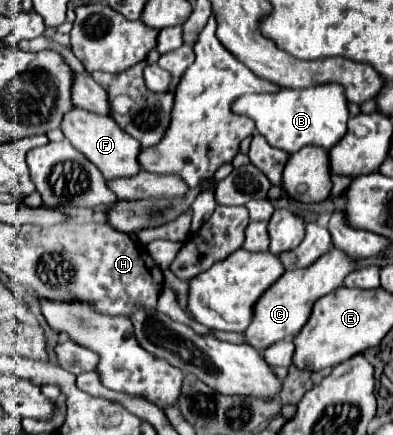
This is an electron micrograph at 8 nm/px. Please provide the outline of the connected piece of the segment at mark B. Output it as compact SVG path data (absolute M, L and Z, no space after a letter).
M317 85L309 89L283 89L279 93L243 95L233 103L233 111L251 117L257 131L269 141L269 145L277 149L297 153L307 145L315 145L329 151L347 133L347 103L349 101L341 85Z

